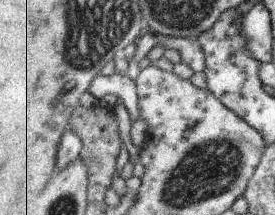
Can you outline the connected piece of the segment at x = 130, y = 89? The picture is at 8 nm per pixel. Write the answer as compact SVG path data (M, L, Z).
M114 73L112 76L98 77L90 85L90 93L96 98L101 98L106 93L115 94L121 97L129 113L130 121L138 121L141 118L141 105L139 102L139 93L137 92L137 82L132 81L126 75Z

